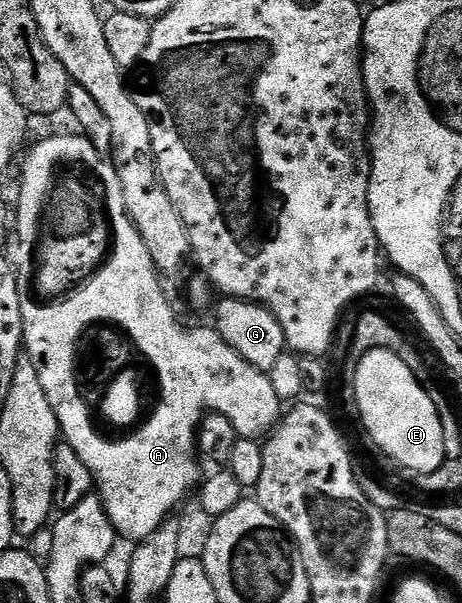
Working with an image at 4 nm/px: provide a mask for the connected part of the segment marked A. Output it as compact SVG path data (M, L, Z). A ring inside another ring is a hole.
M119 194L119 216L121 228L117 228L114 255L108 261L108 269L98 282L89 290L65 296L58 306L47 306L36 302L29 295L19 296L19 308L23 312L23 328L25 329L24 353L35 364L35 372L39 372L39 381L43 383L43 392L47 392L47 400L57 417L57 428L60 437L68 446L79 452L79 460L87 464L95 483L96 493L100 494L107 516L122 539L140 540L154 534L163 523L170 521L173 509L198 489L202 481L202 463L199 461L197 449L197 425L205 417L207 411L214 414L225 414L236 419L237 414L277 414L283 410L279 396L275 396L275 388L271 388L268 373L257 370L235 352L217 334L216 329L188 330L180 322L178 311L167 300L157 278L157 269L151 260L151 252L147 252L147 244L143 244L143 236L135 228L131 216L125 212L125 194ZM95 320L103 320L106 324L120 324L123 328L131 328L133 338L137 339L139 348L147 355L147 360L155 364L155 372L161 383L165 384L165 403L157 410L157 418L137 434L137 438L127 438L126 442L111 444L101 442L97 434L93 434L93 426L89 426L88 402L77 402L77 390L73 390L73 374L70 357L72 343L83 327Z

